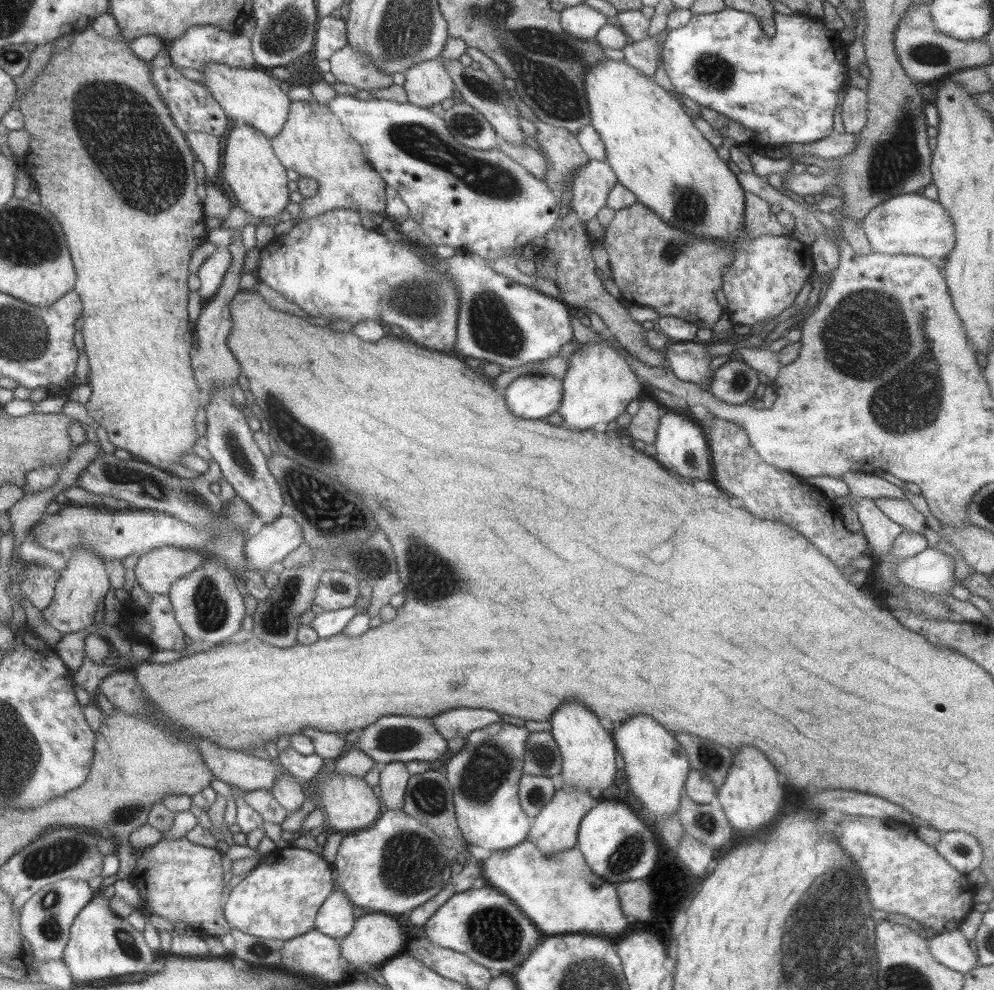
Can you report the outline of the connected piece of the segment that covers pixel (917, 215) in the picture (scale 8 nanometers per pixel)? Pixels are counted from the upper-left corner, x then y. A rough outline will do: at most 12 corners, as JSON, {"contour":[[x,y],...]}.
{"contour":[[921,192],[890,197],[862,222],[874,253],[939,261],[954,221]]}

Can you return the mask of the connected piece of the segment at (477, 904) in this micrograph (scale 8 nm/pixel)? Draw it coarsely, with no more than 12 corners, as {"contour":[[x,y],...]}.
{"contour":[[492,886],[453,894],[424,926],[493,973],[540,930]]}

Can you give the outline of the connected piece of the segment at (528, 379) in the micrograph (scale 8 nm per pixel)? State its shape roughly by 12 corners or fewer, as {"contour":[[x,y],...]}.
{"contour":[[522,375],[506,389],[509,409],[545,419],[564,394],[562,379]]}

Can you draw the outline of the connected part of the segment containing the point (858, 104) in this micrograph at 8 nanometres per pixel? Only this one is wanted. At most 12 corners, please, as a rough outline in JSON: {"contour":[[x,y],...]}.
{"contour":[[851,86],[842,102],[846,134],[868,124],[868,95]]}

